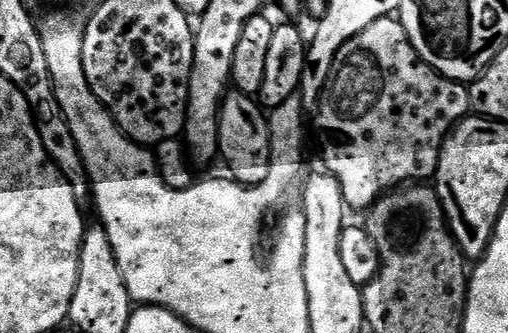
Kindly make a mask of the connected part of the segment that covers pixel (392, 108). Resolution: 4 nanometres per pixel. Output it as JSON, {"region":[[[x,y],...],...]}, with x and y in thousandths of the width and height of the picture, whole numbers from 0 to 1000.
{"region":[[[758,54],[754,60],[738,60],[736,66],[728,66],[728,78],[720,78],[720,90],[713,90],[713,102],[689,114],[663,150],[661,171],[657,174],[657,198],[650,210],[646,255],[640,258],[630,285],[628,312],[618,327],[618,345],[622,345],[622,408],[630,417],[632,450],[638,453],[640,498],[636,495],[636,502],[648,520],[659,526],[671,553],[671,571],[677,577],[677,610],[687,628],[711,625],[711,631],[722,631],[758,577],[770,577],[772,568],[785,565],[789,553],[848,544],[858,526],[866,444],[874,435],[874,417],[882,411],[884,396],[915,348],[923,345],[923,336],[925,294],[921,291],[919,261],[907,243],[880,240],[868,216],[856,216],[815,150],[815,138],[803,120],[799,90],[789,78],[785,57]]]}

